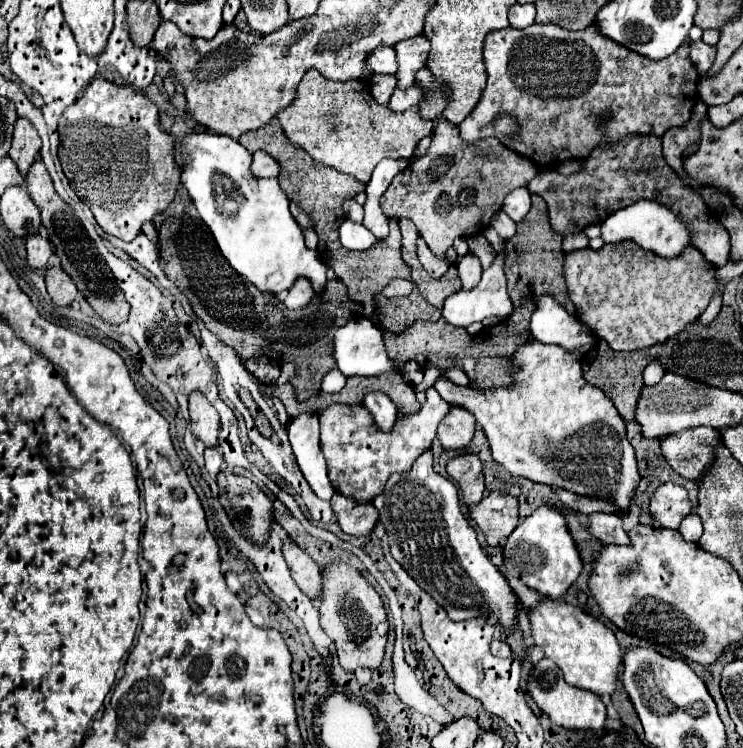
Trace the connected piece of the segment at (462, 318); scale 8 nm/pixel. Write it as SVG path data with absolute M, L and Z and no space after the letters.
M489 226L482 233L486 239L491 243L495 258L492 266L488 270L484 270L482 280L472 288L472 290L458 290L452 296L448 296L444 300L444 308L442 308L442 316L454 324L454 326L470 326L472 322L482 322L486 316L498 316L498 318L508 318L514 310L512 300L508 296L508 288L506 288L506 274L504 273L504 252L506 241L503 240L494 228Z

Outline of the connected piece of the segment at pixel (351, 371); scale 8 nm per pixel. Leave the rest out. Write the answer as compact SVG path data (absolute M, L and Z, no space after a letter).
M358 318L358 320L350 320L348 324L344 324L336 336L334 336L334 350L332 356L336 360L336 368L346 376L378 376L384 372L404 372L404 380L408 380L412 386L422 382L422 368L420 364L414 361L406 362L404 368L396 366L384 348L384 338L382 332L376 330L376 326L368 320L368 318Z

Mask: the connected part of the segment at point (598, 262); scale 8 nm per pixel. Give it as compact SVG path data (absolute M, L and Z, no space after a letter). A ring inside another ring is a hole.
M634 242L604 244L602 250L576 250L566 254L564 274L568 284L568 294L576 304L578 318L592 328L596 338L604 338L612 350L640 350L664 342L668 336L674 336L696 320L708 306L714 294L716 278L714 264L710 264L696 248L688 248L682 256L660 258L652 252L646 252Z

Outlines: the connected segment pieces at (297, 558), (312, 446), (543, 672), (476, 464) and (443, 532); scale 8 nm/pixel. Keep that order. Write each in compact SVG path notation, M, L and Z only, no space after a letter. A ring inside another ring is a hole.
M290 538L282 540L282 554L284 554L284 560L292 572L292 578L300 586L300 590L308 598L318 600L320 598L320 568L318 568L318 564Z
M302 412L300 416L292 418L288 426L290 446L296 456L296 464L304 474L306 482L310 484L312 492L322 498L330 500L334 488L326 476L326 460L318 444L318 422L314 412Z
M542 658L530 672L528 676L528 692L538 704L542 712L550 716L552 722L568 728L568 730L586 730L586 732L602 732L604 722L606 722L606 706L602 704L600 696L594 692L588 692L584 688L574 688L564 682L560 676L560 668L552 664L552 660Z
M460 454L450 458L446 464L446 472L450 478L460 486L462 498L468 506L478 504L484 498L484 474L482 474L482 462L476 454Z
M430 450L416 458L410 472L390 476L384 492L372 504L380 512L394 560L404 566L452 620L496 616L502 626L510 628L514 624L518 616L516 594L478 544L476 530L460 510L458 488L434 472Z

